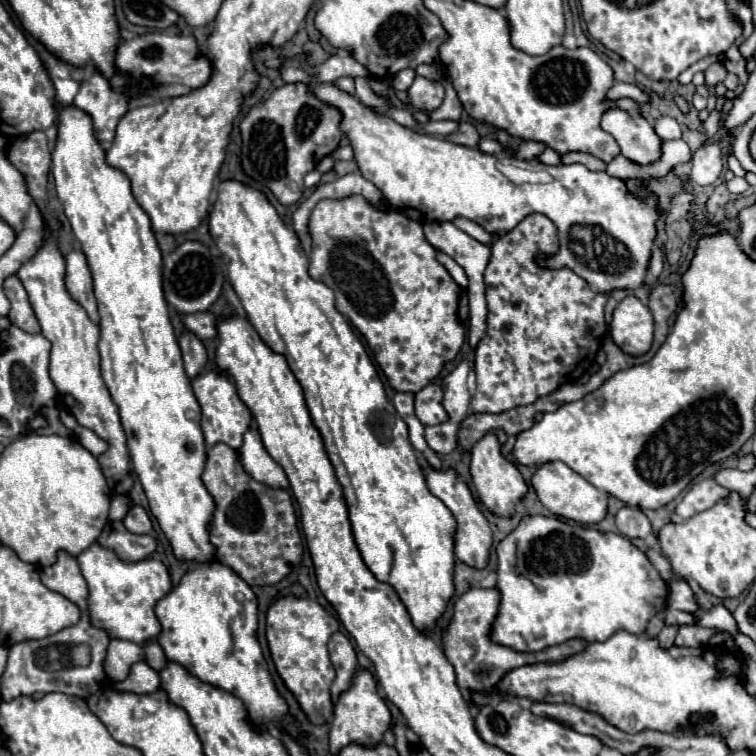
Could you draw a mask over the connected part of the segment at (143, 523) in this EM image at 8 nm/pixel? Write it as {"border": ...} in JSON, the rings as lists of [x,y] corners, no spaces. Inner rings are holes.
{"border":[[[133,506],[133,508],[129,510],[129,514],[125,516],[123,524],[125,524],[125,528],[131,530],[133,534],[149,534],[149,532],[153,530],[151,518],[149,518],[149,514],[145,512],[145,508],[141,508],[141,506]]]}

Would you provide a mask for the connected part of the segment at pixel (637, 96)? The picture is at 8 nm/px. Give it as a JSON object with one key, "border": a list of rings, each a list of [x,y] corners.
{"border":[[[615,82],[607,92],[607,100],[621,100],[621,98],[631,98],[635,102],[647,102],[649,100],[649,96],[643,90],[639,90],[635,84]]]}

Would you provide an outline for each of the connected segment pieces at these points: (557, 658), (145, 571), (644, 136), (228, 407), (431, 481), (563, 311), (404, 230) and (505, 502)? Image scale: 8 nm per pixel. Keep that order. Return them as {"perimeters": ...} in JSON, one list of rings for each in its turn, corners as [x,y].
{"perimeters":[[[[471,588],[455,602],[453,618],[451,618],[449,626],[443,630],[443,650],[445,650],[447,660],[455,668],[457,686],[461,690],[489,692],[501,680],[501,676],[513,668],[519,668],[523,664],[535,664],[535,662],[561,662],[563,658],[573,656],[587,646],[585,640],[569,640],[565,644],[559,644],[559,646],[553,646],[553,648],[547,648],[541,652],[523,654],[523,652],[515,652],[515,650],[507,648],[507,646],[493,644],[489,640],[489,630],[497,616],[497,608],[499,608],[497,588],[489,588],[489,590]]],[[[91,544],[79,556],[79,568],[89,586],[91,624],[109,632],[111,638],[123,638],[143,644],[161,632],[161,624],[153,612],[155,602],[171,590],[169,572],[163,562],[147,558],[139,562],[123,562],[113,550]]],[[[611,108],[603,114],[605,128],[617,140],[623,156],[637,164],[651,164],[661,158],[661,140],[653,126],[641,114]]],[[[203,372],[203,374],[199,374],[197,378],[191,380],[191,386],[193,386],[197,402],[199,402],[201,410],[203,410],[201,428],[203,428],[205,444],[213,446],[217,442],[223,442],[223,444],[237,450],[243,444],[243,434],[251,424],[251,412],[241,402],[241,398],[237,396],[235,384],[221,372]]],[[[423,466],[425,472],[425,480],[429,490],[443,500],[443,504],[451,510],[457,528],[455,528],[455,556],[457,560],[465,562],[467,566],[473,568],[485,568],[487,566],[487,558],[489,558],[489,548],[491,548],[491,528],[487,524],[487,518],[483,516],[483,512],[479,510],[477,502],[473,500],[469,488],[465,482],[461,482],[459,474],[449,468],[449,470],[431,470],[431,466]]],[[[529,214],[511,232],[491,246],[491,260],[485,270],[487,286],[487,334],[475,348],[477,392],[473,396],[473,412],[505,412],[527,406],[541,396],[555,392],[563,384],[577,382],[595,362],[595,354],[603,344],[605,318],[603,308],[609,292],[595,292],[589,284],[569,268],[547,270],[535,264],[535,256],[556,253],[559,238],[555,224],[545,214]]],[[[349,196],[349,198],[343,198],[343,200],[319,200],[317,206],[313,208],[311,212],[311,218],[309,218],[309,234],[313,238],[313,250],[311,250],[311,256],[309,256],[309,274],[315,278],[315,280],[321,280],[325,282],[333,292],[335,292],[335,300],[337,300],[337,310],[365,336],[369,348],[373,348],[373,356],[377,360],[377,364],[381,366],[383,374],[387,376],[389,384],[397,390],[397,392],[419,392],[421,388],[425,388],[443,368],[445,362],[453,360],[465,340],[465,330],[463,330],[463,324],[459,322],[457,318],[457,306],[459,306],[459,294],[461,294],[461,288],[457,286],[457,282],[449,276],[449,272],[445,270],[443,264],[437,262],[437,252],[435,248],[425,240],[423,236],[423,228],[419,222],[399,214],[397,210],[389,210],[389,212],[383,212],[383,210],[377,210],[373,208],[369,202],[363,200],[363,196]]],[[[485,434],[479,442],[475,442],[473,450],[471,450],[471,464],[469,464],[469,472],[471,472],[471,480],[483,500],[483,504],[493,512],[493,514],[501,514],[501,516],[511,516],[515,512],[515,504],[525,496],[527,492],[527,484],[521,476],[521,472],[517,470],[517,466],[513,462],[509,462],[503,454],[501,454],[501,444],[497,440],[495,434]]]]}

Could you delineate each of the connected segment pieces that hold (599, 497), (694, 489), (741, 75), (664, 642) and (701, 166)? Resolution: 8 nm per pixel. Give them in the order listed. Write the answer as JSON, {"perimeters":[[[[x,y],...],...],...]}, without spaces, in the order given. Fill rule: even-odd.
{"perimeters":[[[[563,462],[541,464],[535,470],[535,474],[531,478],[531,484],[533,484],[539,500],[543,502],[543,506],[547,506],[555,516],[575,520],[579,524],[593,524],[593,522],[603,520],[603,516],[607,514],[607,494],[601,492],[599,488],[595,488],[591,482],[587,482],[577,472],[573,472]]],[[[703,478],[691,486],[691,490],[677,504],[675,514],[681,518],[691,518],[697,512],[713,507],[721,498],[725,498],[728,489],[717,484],[714,478]]],[[[737,39],[729,50],[726,52],[726,58],[724,61],[725,68],[728,72],[732,72],[737,75],[741,84],[745,84],[748,81],[748,74],[746,72],[746,62],[741,53],[739,52],[739,45],[743,39]],[[736,47],[736,48],[732,48]]],[[[663,626],[663,630],[659,632],[659,644],[663,646],[663,648],[669,648],[671,644],[673,644],[673,640],[675,640],[675,636],[677,636],[677,630],[679,630],[679,626]]],[[[707,142],[693,154],[693,172],[691,172],[693,182],[701,186],[705,186],[707,182],[715,182],[721,176],[721,170],[723,170],[723,158],[713,142]]]]}

